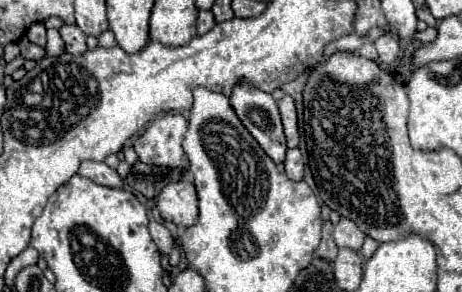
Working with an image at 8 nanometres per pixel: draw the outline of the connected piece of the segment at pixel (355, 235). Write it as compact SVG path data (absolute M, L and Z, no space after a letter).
M340 219L338 225L334 225L334 241L338 247L348 247L348 249L354 249L358 251L364 243L364 233L356 227L354 221L350 219Z

